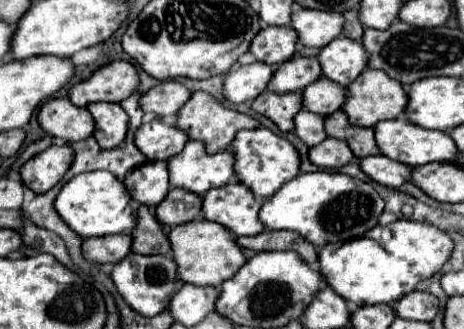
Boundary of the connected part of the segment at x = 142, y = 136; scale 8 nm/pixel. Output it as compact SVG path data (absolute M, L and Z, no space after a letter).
M159 119L141 125L135 133L135 147L149 161L167 161L177 155L187 141L189 137L181 129L169 127Z

